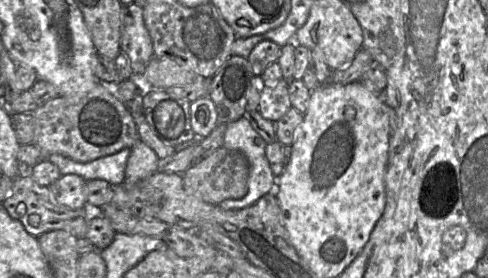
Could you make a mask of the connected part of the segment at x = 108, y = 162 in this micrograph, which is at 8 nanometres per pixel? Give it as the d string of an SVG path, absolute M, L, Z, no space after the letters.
M124 148L114 154L90 162L77 162L60 154L52 154L47 160L55 164L62 175L76 174L85 181L101 179L112 186L122 184L131 149Z

